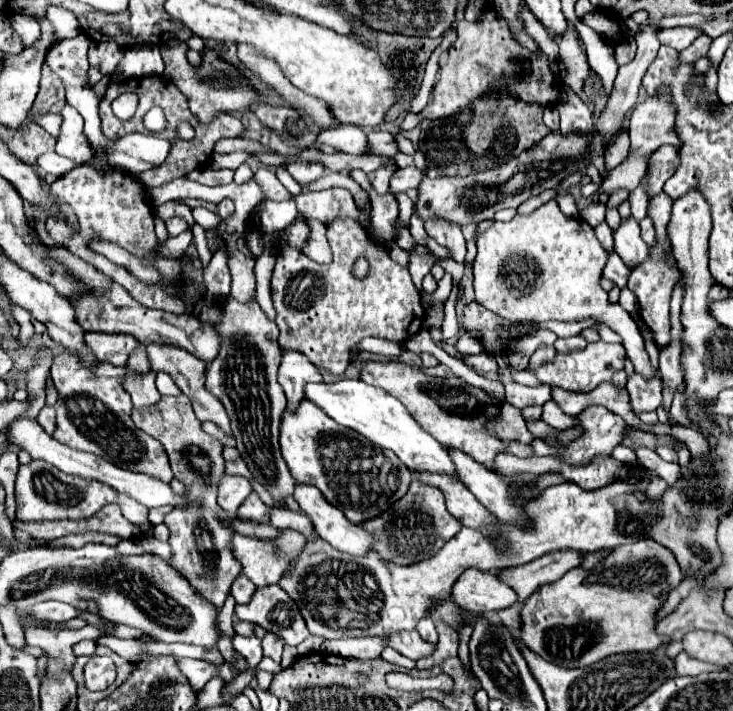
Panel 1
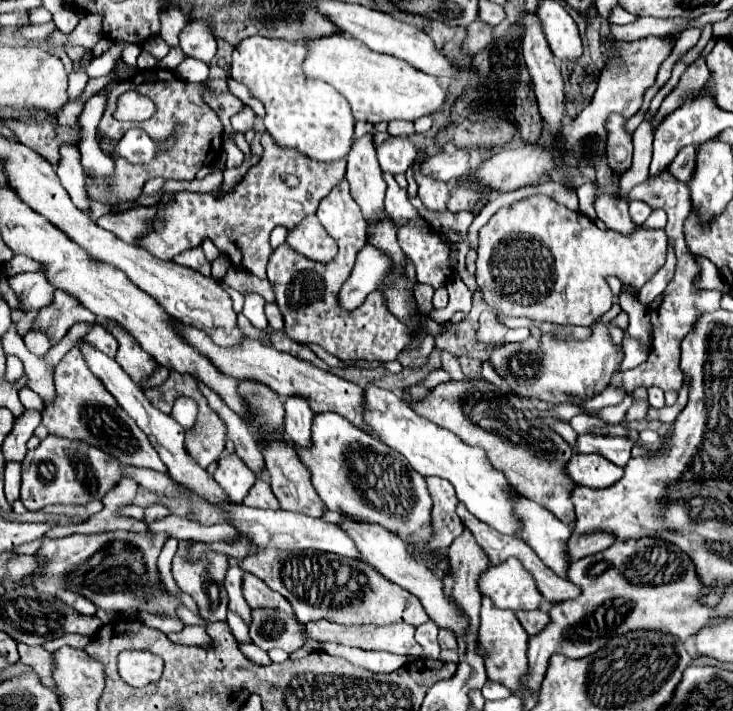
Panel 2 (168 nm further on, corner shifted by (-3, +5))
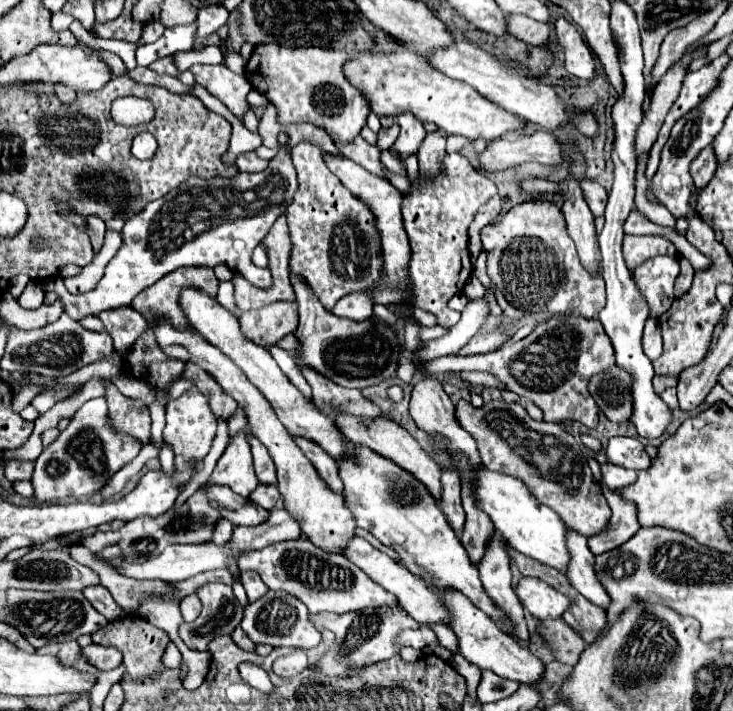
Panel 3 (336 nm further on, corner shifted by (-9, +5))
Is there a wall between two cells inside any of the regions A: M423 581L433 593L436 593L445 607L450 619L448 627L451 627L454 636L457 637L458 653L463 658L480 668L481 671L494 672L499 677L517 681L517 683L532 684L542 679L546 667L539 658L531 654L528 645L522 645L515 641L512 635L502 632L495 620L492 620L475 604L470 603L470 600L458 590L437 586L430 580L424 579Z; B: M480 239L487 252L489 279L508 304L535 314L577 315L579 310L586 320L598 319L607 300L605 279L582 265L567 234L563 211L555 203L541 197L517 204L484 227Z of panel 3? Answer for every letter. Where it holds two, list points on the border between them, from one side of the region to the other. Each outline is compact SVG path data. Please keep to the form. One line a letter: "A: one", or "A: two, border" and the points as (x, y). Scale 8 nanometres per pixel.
A: one
B: one

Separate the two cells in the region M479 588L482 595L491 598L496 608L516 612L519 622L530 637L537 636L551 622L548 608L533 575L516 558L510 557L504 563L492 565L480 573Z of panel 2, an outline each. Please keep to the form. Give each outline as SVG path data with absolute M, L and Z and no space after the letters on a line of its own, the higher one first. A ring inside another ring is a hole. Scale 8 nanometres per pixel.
M513 557L480 573L479 588L481 594L491 598L499 609L517 613L545 606L533 575Z
M547 606L532 611L518 611L516 616L530 637L537 636L551 622Z

